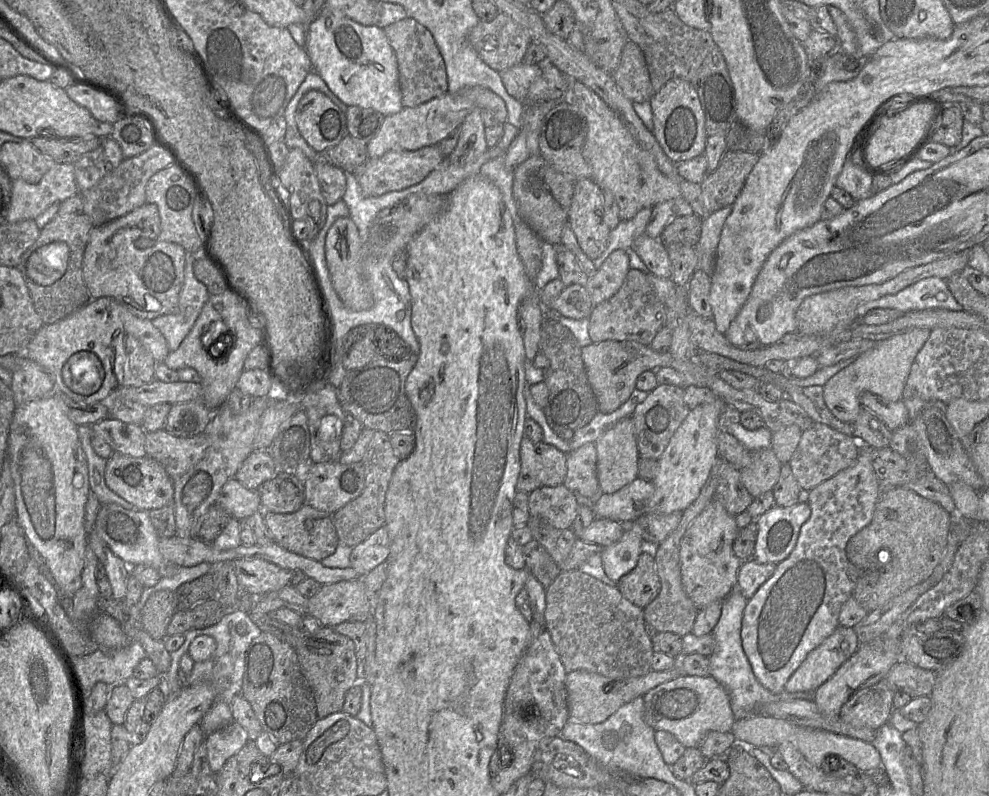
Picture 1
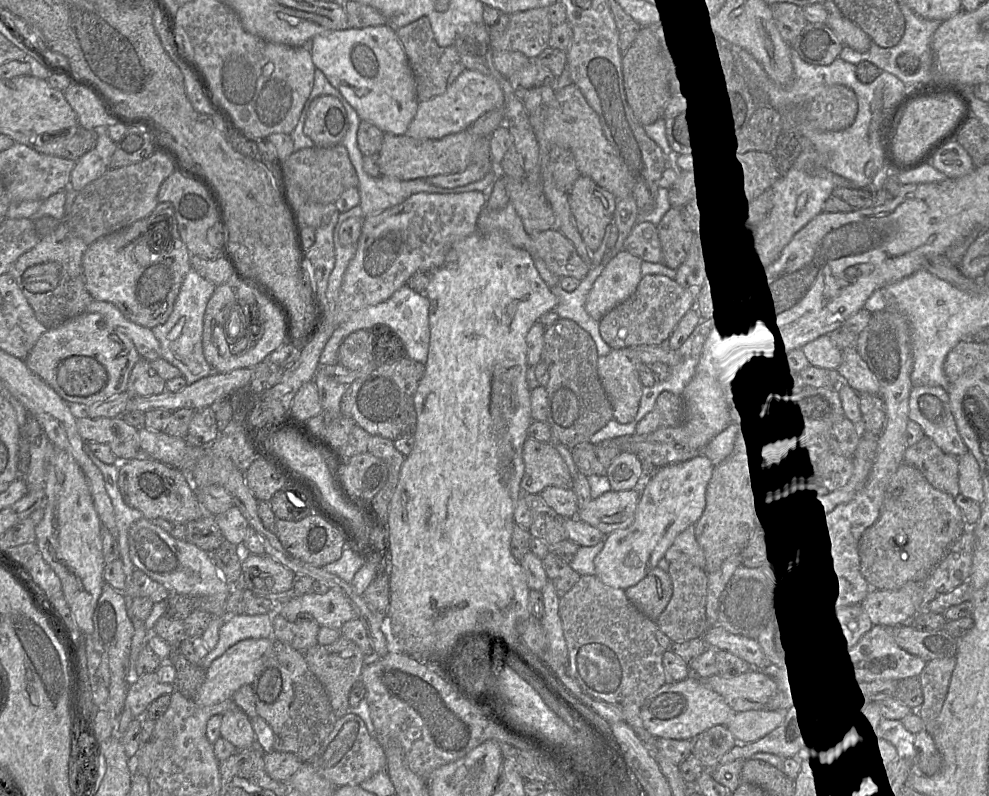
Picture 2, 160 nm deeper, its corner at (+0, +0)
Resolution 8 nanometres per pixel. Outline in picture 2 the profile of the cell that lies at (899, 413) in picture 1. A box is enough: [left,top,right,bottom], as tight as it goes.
[836,348,879,394]

